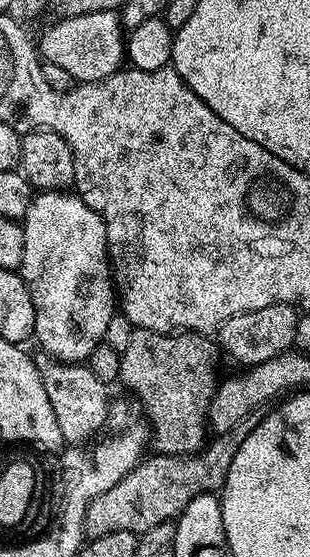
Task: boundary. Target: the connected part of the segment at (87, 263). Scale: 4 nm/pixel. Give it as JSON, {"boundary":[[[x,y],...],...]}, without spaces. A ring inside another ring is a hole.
{"boundary":[[[38,191],[27,210],[23,227],[23,262],[19,275],[25,279],[31,302],[35,306],[33,336],[41,343],[43,351],[53,355],[50,357],[54,361],[88,361],[91,350],[95,350],[95,346],[104,341],[108,323],[115,314],[115,285],[103,218],[87,207],[76,194]]]}

